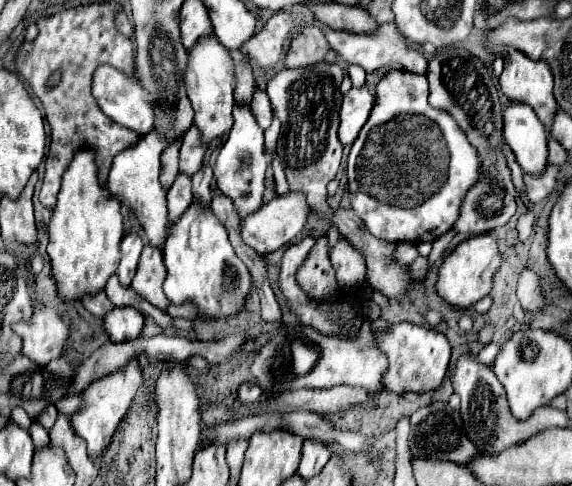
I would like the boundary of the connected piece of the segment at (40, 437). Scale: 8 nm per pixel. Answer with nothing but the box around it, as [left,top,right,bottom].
[30,421,50,449]

